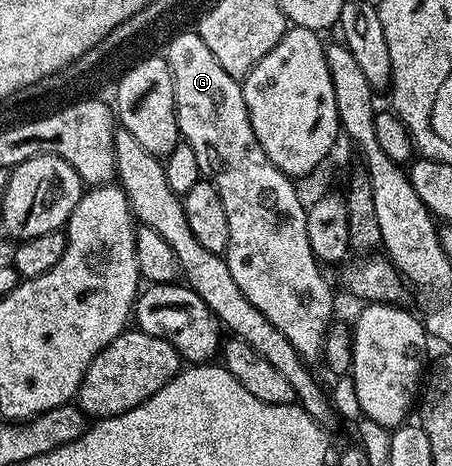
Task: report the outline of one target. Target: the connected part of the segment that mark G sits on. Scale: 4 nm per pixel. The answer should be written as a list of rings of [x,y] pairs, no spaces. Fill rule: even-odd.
[[[194,30],[178,32],[167,42],[164,55],[168,62],[168,70],[172,70],[179,137],[185,144],[192,146],[192,151],[196,153],[199,173],[216,186],[216,190],[224,202],[224,214],[228,214],[228,230],[230,233],[228,234],[228,246],[224,253],[228,270],[232,270],[232,278],[236,282],[236,286],[240,286],[240,290],[244,290],[244,298],[248,298],[248,302],[252,302],[252,306],[256,306],[256,310],[260,310],[260,314],[264,314],[264,318],[268,318],[268,322],[272,322],[272,326],[276,326],[280,330],[280,334],[284,334],[284,338],[288,338],[288,342],[292,342],[292,346],[302,355],[303,360],[314,362],[317,356],[319,359],[323,355],[326,347],[326,333],[332,327],[330,319],[334,316],[334,292],[330,289],[329,282],[322,277],[321,270],[323,271],[323,269],[320,267],[319,261],[315,260],[314,251],[308,242],[307,205],[302,204],[301,198],[298,197],[298,192],[294,189],[295,181],[284,175],[270,161],[268,154],[264,154],[264,150],[252,130],[252,122],[248,118],[248,106],[244,102],[241,83],[232,74],[228,74],[228,70],[224,70],[224,66],[220,66],[220,62],[216,62],[216,54],[212,54],[212,50],[208,50],[208,46],[204,46],[204,38],[200,38],[197,31]]]

